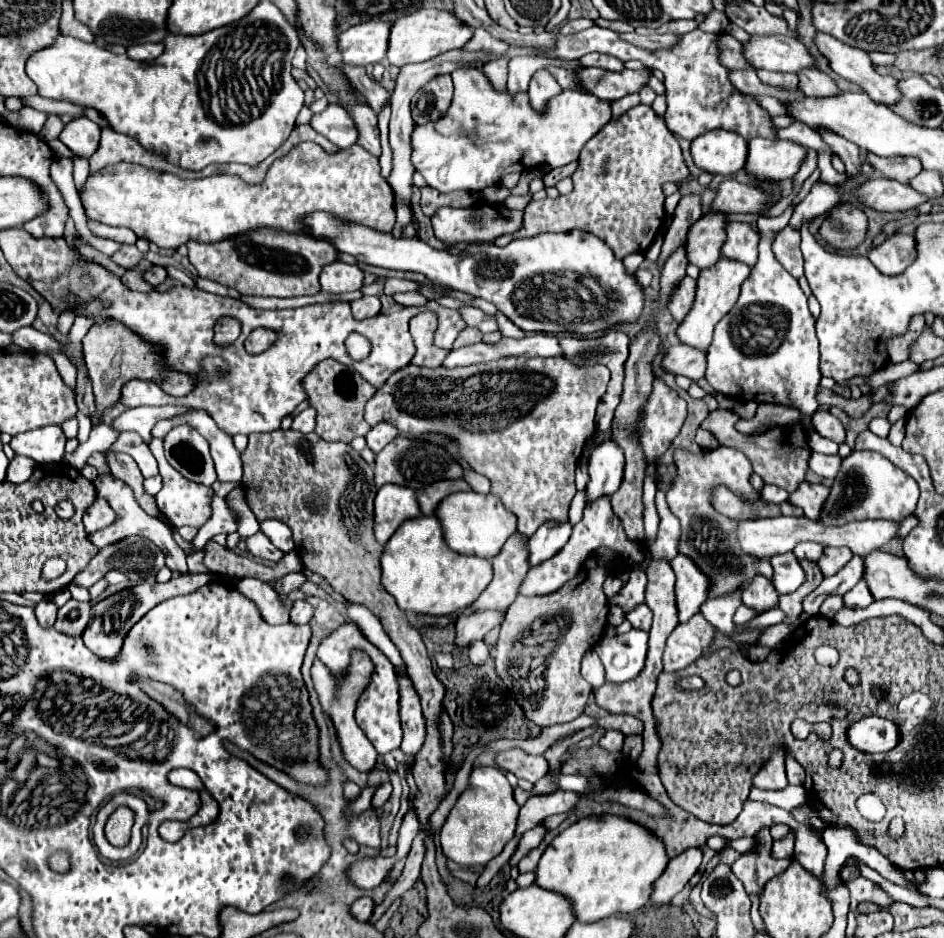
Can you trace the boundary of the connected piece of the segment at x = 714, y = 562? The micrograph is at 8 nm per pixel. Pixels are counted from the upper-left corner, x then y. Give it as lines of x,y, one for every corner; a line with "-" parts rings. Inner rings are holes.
719,446
717,450
703,450
697,454
677,450
675,464
677,476
667,492
667,504
671,512
681,520
683,532
679,552
687,554
691,560
701,564
701,570
705,570
707,576
713,576
713,596
747,586
755,574
773,578
773,568
769,560
759,560
737,548
737,538
733,536
733,520
713,510
709,498
709,490
717,484
727,484
729,488
733,488
733,492
747,500
757,498
759,494
749,484
749,476
753,472
749,458
741,450

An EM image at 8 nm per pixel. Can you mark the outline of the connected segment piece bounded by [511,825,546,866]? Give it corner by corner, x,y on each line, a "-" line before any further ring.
541,825
525,832
520,840
517,852
515,852
515,854
513,854
513,858
511,858
511,866
513,866
513,864
517,864
517,862
525,856
525,852
529,852
529,850
537,847
543,840
545,833
546,828

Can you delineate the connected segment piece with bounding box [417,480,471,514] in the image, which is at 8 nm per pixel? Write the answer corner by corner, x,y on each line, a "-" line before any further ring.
439,480
439,482
433,482
425,488
419,488
417,490
417,502
421,506
421,512
423,514
433,514
437,504
453,494
453,492
459,492
459,490
471,490
469,484
465,480

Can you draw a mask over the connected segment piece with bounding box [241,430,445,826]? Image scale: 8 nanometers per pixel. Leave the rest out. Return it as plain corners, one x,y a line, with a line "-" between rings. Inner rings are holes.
295,430
249,434
249,446
241,454
241,460
241,486
245,486
245,494
257,520
277,518
285,522
293,530
295,548
305,568
325,576
345,600
365,604
381,620
385,632
401,652
427,720
427,738
415,756
413,766
413,776
419,786
415,808
421,824
425,826
427,816
437,808
445,792
437,732
437,714
441,712
445,688
433,674
421,634
407,622
407,616
397,608
393,596
389,596
379,582
379,556
383,546
373,540
373,498
377,494
373,468
345,442
325,442
315,432
303,434

